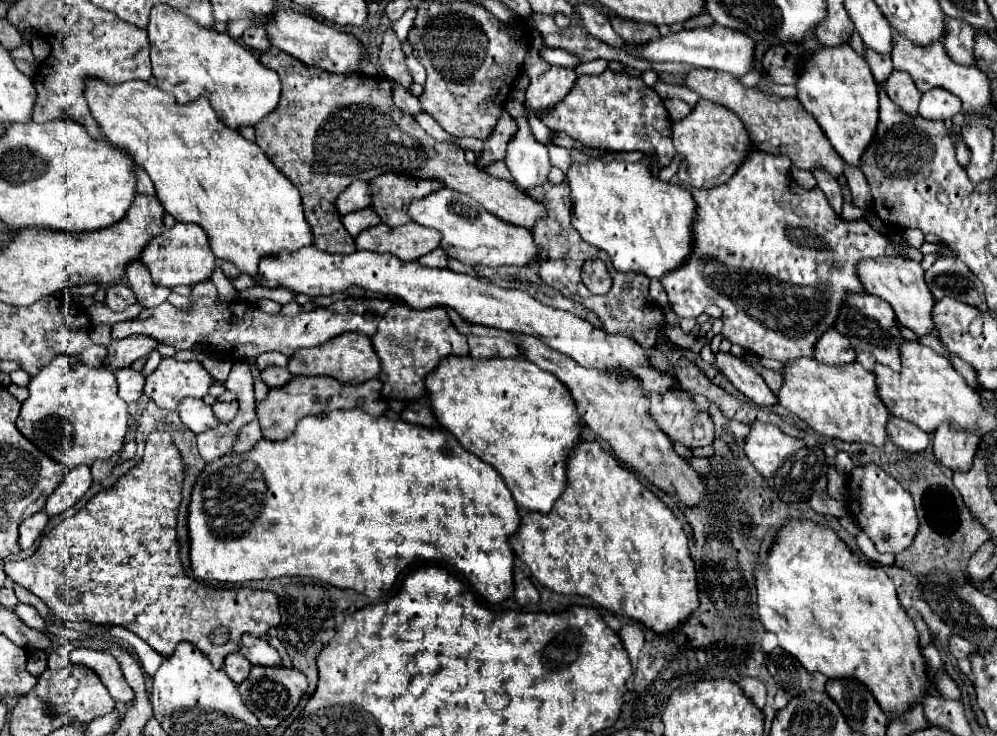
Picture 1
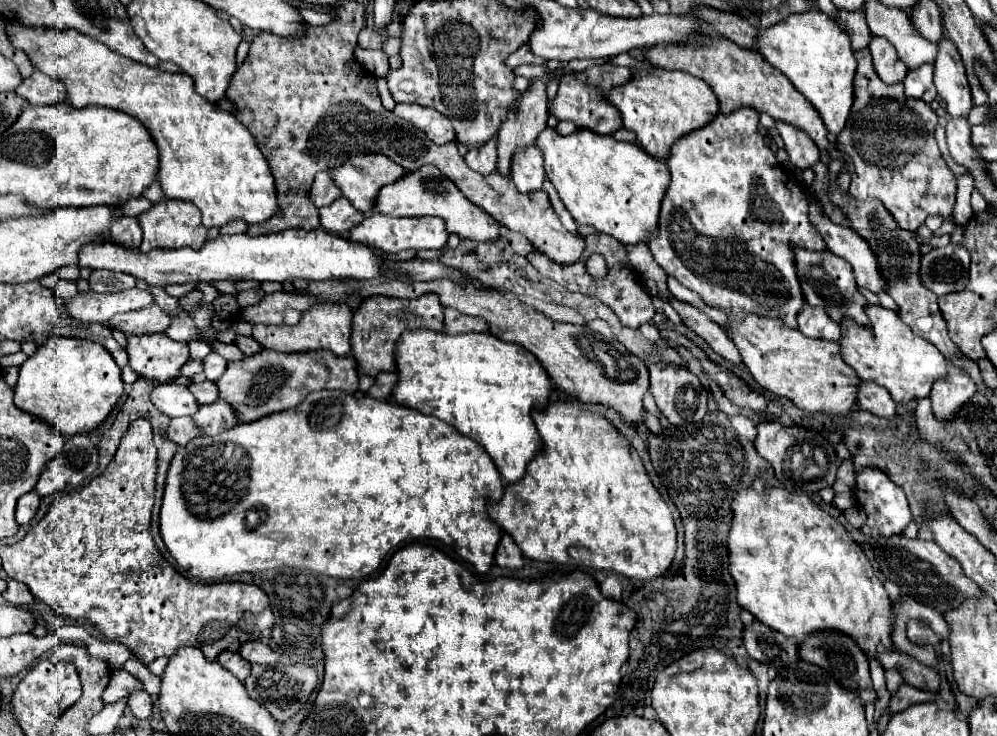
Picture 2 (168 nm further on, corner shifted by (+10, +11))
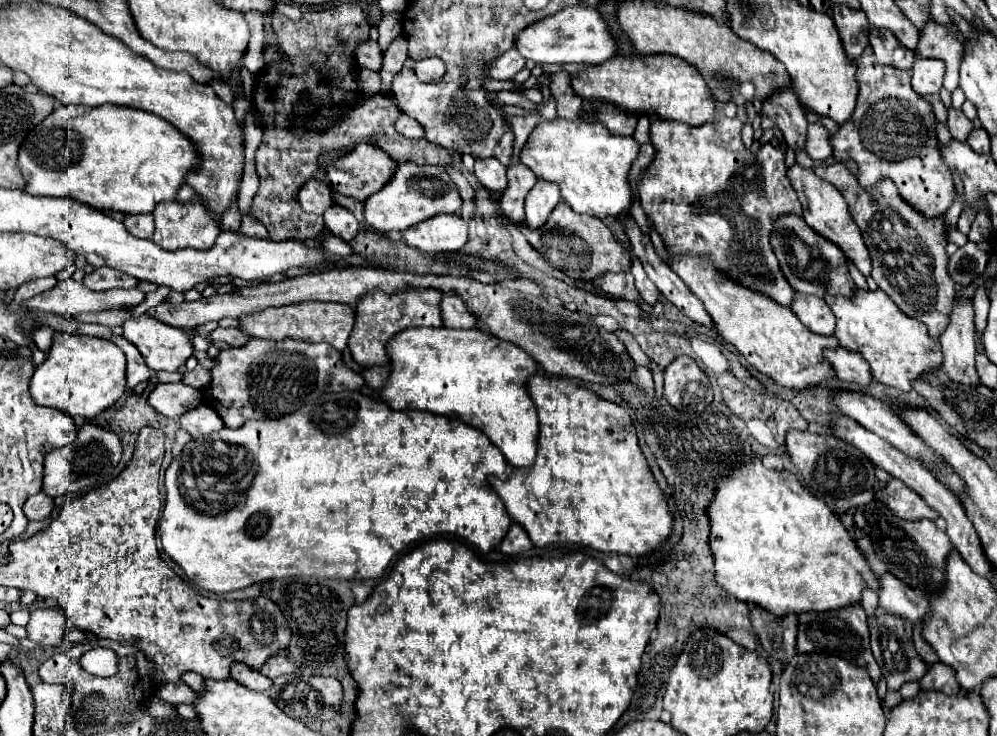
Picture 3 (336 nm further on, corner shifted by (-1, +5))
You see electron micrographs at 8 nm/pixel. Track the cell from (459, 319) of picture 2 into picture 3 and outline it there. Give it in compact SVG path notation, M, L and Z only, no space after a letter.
M443 294L439 308L441 308L445 328L461 328L461 330L475 328L477 318L469 314L465 302L457 294Z

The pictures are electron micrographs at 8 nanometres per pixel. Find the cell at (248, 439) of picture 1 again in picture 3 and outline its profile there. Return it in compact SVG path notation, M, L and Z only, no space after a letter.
M197 406L193 410L187 410L181 418L179 418L179 424L183 430L187 430L193 438L199 438L199 436L207 436L215 430L221 430L223 428L223 422L219 418L219 414L211 408L211 406Z

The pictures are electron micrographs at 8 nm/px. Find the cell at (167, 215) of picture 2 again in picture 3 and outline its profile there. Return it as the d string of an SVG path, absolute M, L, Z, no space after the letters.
M193 198L189 202L161 202L161 206L153 210L153 216L155 216L153 242L165 250L181 250L181 248L209 250L221 232L217 220L213 220L213 216L209 214L209 210L205 210L199 198Z

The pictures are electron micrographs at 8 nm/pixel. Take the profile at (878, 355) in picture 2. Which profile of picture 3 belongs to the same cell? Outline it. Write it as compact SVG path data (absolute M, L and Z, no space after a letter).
M857 288L851 298L837 294L837 298L825 298L825 302L831 306L837 318L835 338L841 346L863 354L877 382L893 386L901 392L909 392L911 380L937 370L943 364L941 346L927 334L923 322L905 316L883 290Z

